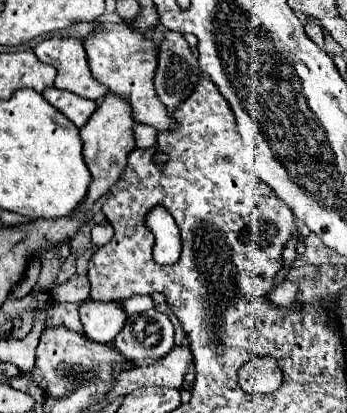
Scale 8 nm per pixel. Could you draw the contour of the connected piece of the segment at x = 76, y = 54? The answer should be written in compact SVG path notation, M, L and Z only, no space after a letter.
M53 36L35 46L35 54L41 62L55 66L55 86L75 92L89 100L99 100L107 94L107 86L97 82L91 74L83 40Z

